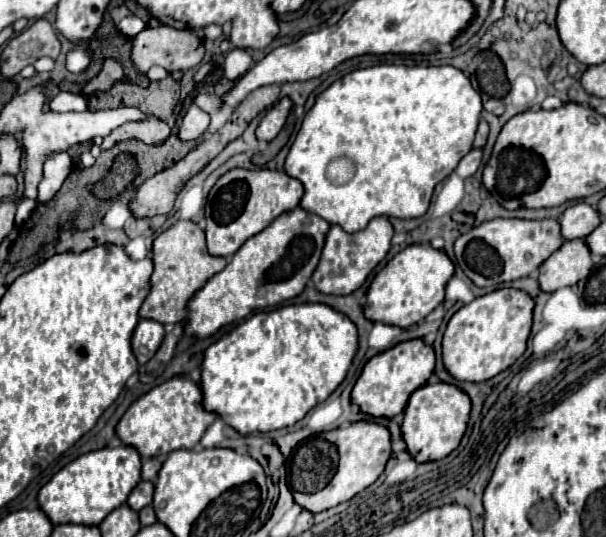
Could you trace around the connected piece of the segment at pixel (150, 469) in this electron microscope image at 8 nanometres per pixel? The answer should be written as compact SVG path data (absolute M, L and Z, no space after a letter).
M157 457L145 459L145 461L143 461L143 469L141 469L141 477L147 479L147 481L155 481L161 465L163 465L163 463L161 463L161 459L157 459Z

